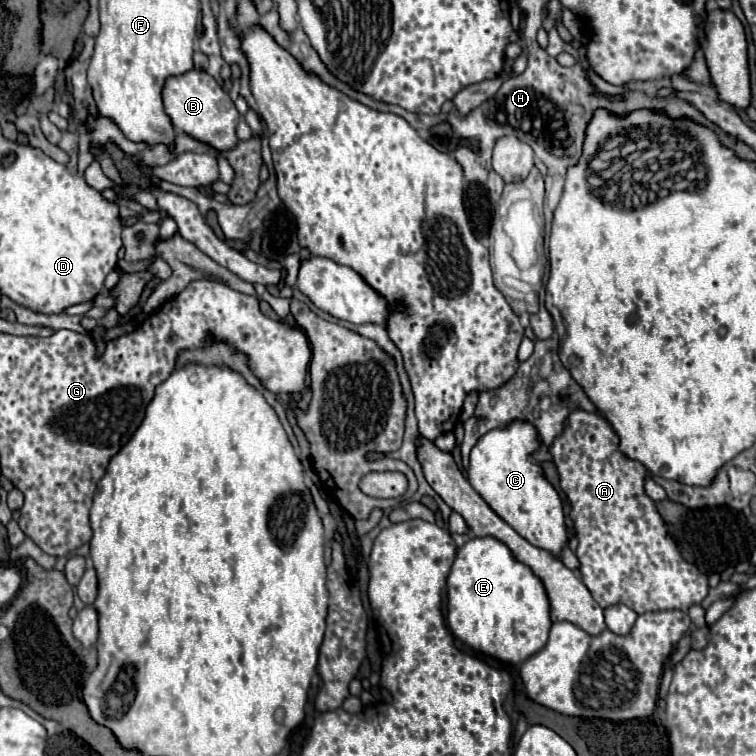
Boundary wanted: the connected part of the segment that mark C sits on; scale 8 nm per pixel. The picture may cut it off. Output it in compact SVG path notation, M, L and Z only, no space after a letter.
M513 420L511 424L503 426L503 428L493 428L491 432L483 434L475 448L469 454L469 470L467 470L467 478L469 484L479 492L479 496L513 528L517 530L525 540L529 540L531 544L553 552L555 556L559 556L561 548L567 544L567 532L565 532L565 514L563 514L563 502L561 496L557 494L557 490L547 482L543 468L539 466L539 462L533 462L533 454L541 448L541 440L539 440L539 430L527 422L527 420Z

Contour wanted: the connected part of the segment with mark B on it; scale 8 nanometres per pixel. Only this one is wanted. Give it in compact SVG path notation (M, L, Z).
M191 70L183 76L169 78L163 88L163 104L177 130L207 144L215 152L227 152L239 142L235 128L243 116L237 112L229 94L207 72Z

